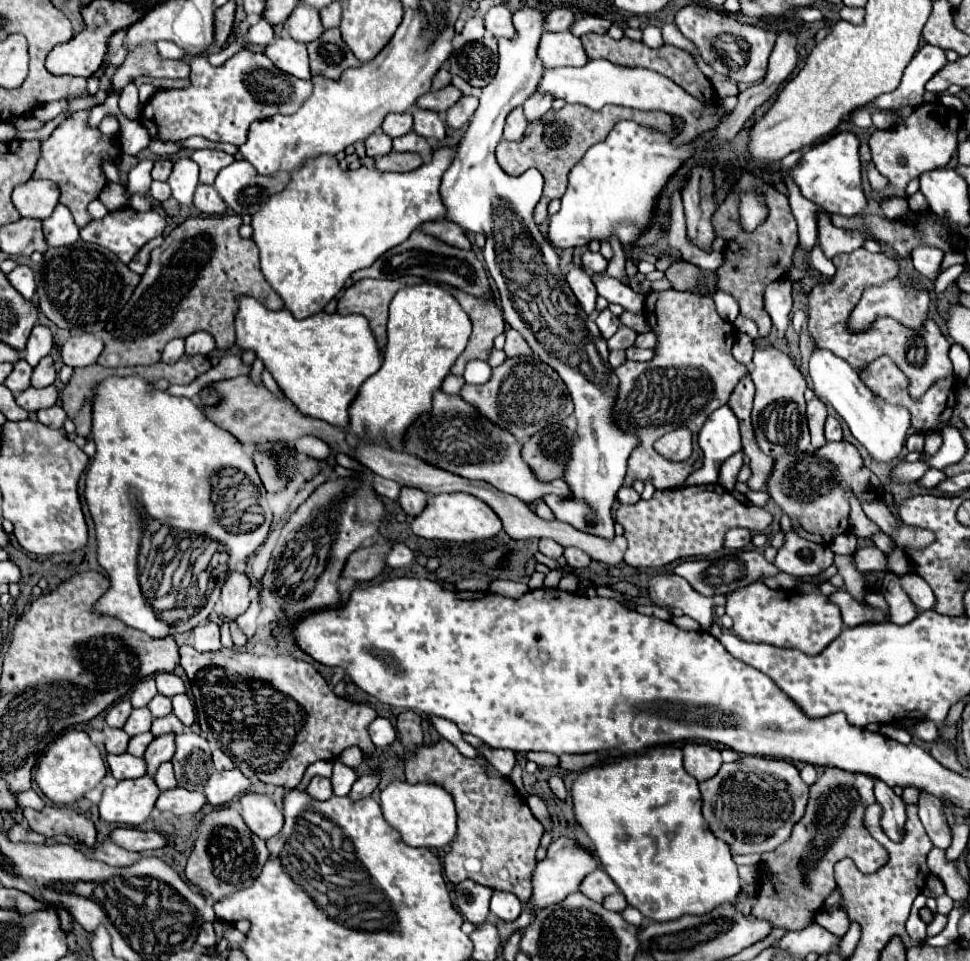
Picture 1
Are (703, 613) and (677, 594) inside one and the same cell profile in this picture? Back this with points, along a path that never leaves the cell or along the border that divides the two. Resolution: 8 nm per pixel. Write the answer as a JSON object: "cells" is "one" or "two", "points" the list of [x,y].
{"cells":"one","points":[[690,601]]}

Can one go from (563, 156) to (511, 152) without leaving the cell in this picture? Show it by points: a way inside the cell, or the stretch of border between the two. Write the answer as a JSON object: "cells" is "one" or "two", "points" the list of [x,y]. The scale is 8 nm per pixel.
{"cells":"one","points":[[538,157]]}

